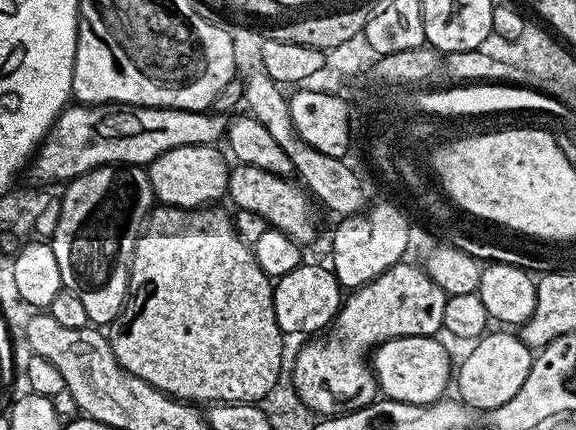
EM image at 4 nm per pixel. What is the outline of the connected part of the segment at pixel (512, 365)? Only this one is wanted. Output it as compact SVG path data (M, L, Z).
M506 329L494 330L477 340L463 357L462 364L456 367L457 398L478 413L495 411L504 401L512 401L520 385L524 385L532 362L531 348L526 347L517 334L509 335Z

